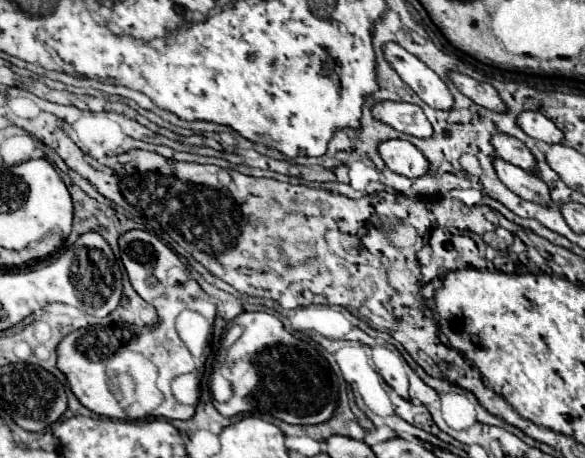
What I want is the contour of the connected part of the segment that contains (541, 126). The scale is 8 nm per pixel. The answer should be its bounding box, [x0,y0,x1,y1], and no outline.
[519,112,563,144]

